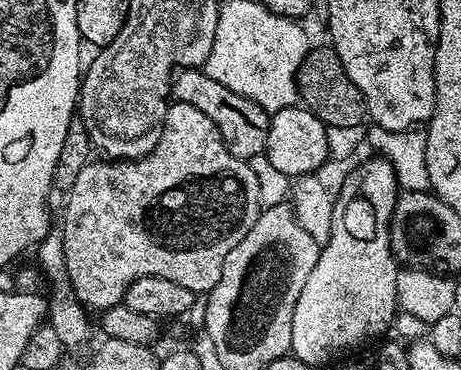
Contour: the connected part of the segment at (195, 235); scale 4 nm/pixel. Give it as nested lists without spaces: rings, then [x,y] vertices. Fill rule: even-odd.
[[[174,101],[167,108],[166,118],[162,124],[162,134],[156,143],[156,147],[151,153],[139,157],[133,161],[123,161],[121,159],[94,159],[89,165],[80,171],[76,178],[76,183],[68,191],[70,197],[66,201],[66,210],[62,213],[62,238],[64,239],[64,259],[68,263],[68,275],[70,276],[70,287],[73,293],[78,296],[79,301],[87,310],[105,311],[111,309],[113,305],[120,305],[125,302],[128,287],[136,283],[136,279],[144,279],[144,275],[160,275],[160,279],[172,279],[172,283],[180,283],[188,287],[195,295],[206,295],[216,283],[220,283],[220,275],[224,271],[224,259],[228,259],[228,251],[252,231],[252,223],[256,223],[258,214],[262,212],[263,205],[260,201],[260,186],[257,177],[249,161],[241,161],[228,151],[216,123],[204,115],[204,111],[192,107],[192,103]]]

